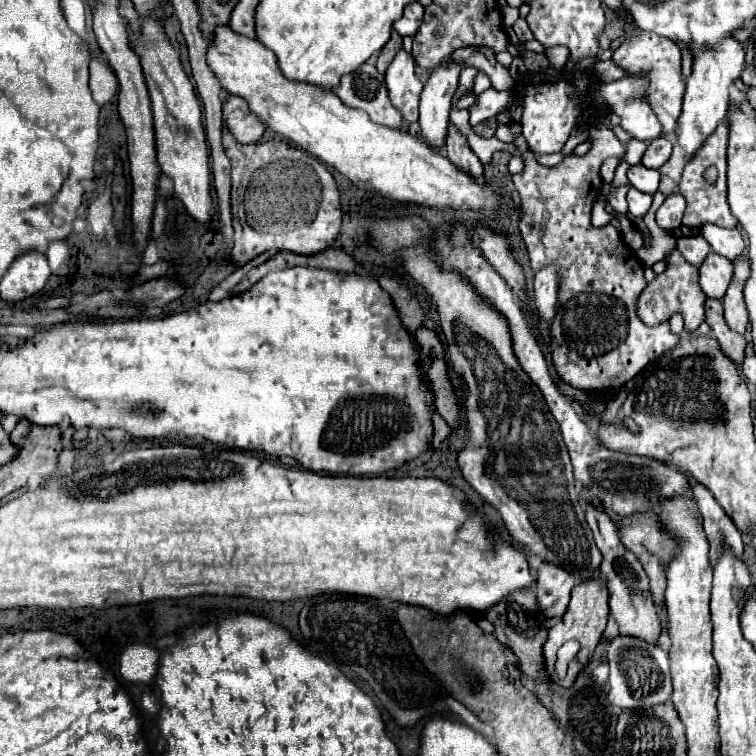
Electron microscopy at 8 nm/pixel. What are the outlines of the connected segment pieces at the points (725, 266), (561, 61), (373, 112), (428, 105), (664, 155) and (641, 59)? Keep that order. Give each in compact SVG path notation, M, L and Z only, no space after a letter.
M709 253L709 259L699 267L699 285L709 299L723 299L731 279L733 263L717 253Z
M555 46L547 49L545 54L550 63L550 67L561 70L568 60L569 50L565 46Z
M363 63L357 71L345 75L341 85L333 89L337 97L349 107L363 109L369 113L371 121L391 129L403 129L403 115L391 103L387 95L385 77L369 63Z
M457 63L437 67L431 73L421 93L421 107L419 107L421 135L423 135L423 141L437 151L445 147L451 99L457 91L459 71L461 71L461 65Z
M661 135L661 137L657 137L657 139L653 139L653 141L649 143L649 147L647 147L641 163L643 163L645 167L659 169L659 167L669 159L671 149L673 149L671 141L669 141L665 135Z
M633 27L625 33L623 43L613 51L613 61L617 67L621 67L627 73L627 77L641 77L647 81L643 101L657 115L657 119L663 127L663 133L675 133L675 123L681 113L681 99L685 93L679 45L661 35L649 35L647 31Z

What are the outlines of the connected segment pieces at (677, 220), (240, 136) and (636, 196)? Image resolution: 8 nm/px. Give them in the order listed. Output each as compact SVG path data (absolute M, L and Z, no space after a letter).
M679 193L669 195L663 201L663 205L657 209L657 215L655 215L657 225L663 227L663 229L671 229L671 231L677 229L681 225L681 217L685 213L685 205L687 203L685 203L685 199Z
M229 95L223 103L223 125L239 143L255 143L265 131L263 123L249 111L247 103L235 95Z
M629 187L627 203L629 203L629 213L631 213L633 217L643 217L643 215L649 211L651 201L653 201L651 195L641 193L641 191L637 191L635 187Z

